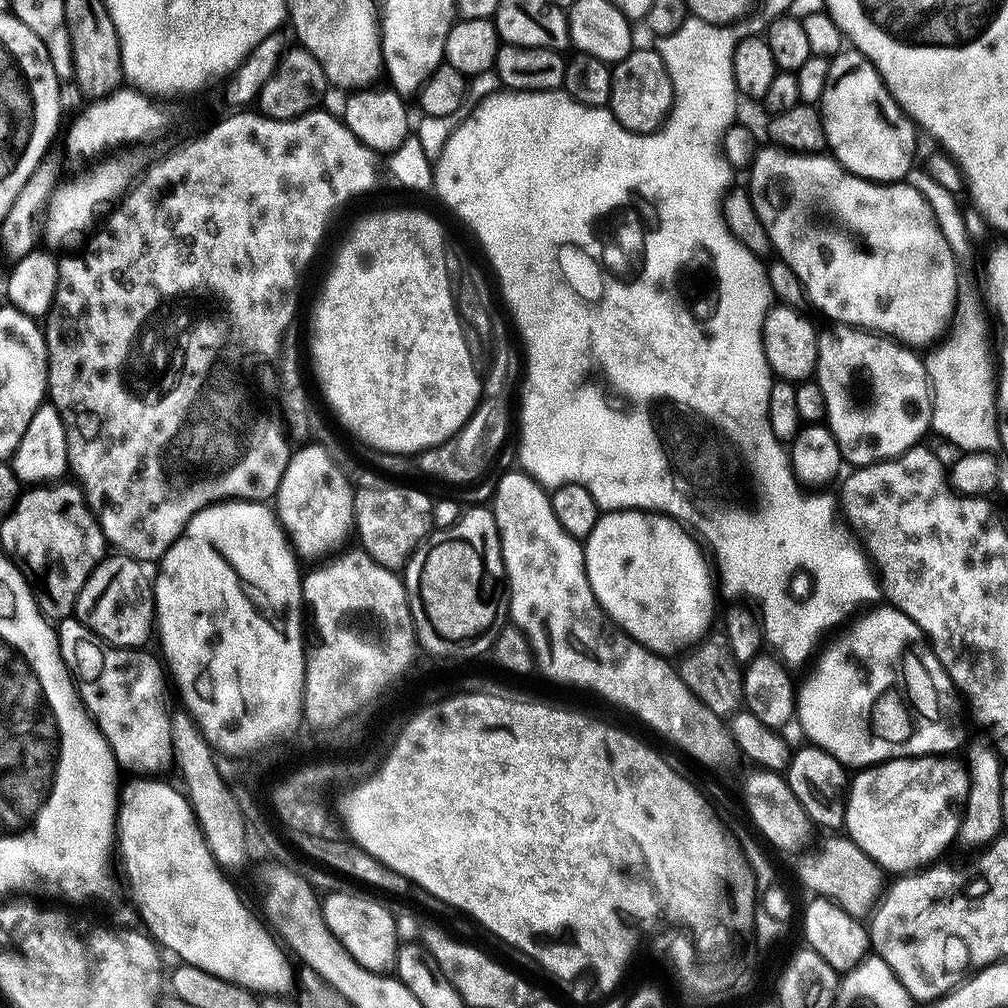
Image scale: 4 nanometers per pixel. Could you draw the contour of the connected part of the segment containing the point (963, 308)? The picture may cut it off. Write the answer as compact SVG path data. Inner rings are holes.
M979 259L975 260L972 264L972 268L968 268L968 280L956 280L956 295L959 297L956 302L956 310L952 317L952 323L950 325L950 331L931 349L932 352L929 356L925 355L923 357L924 369L928 375L928 382L932 390L932 422L930 425L931 431L933 433L937 432L940 436L945 436L952 444L957 444L961 449L961 453L967 454L969 452L986 452L989 454L999 453L1001 451L1002 445L1000 443L1000 425L996 423L996 393L998 391L998 368L994 363L994 352L992 356L992 344L988 341L988 320L983 316L982 313L976 312L980 308L980 304L976 300L984 300L986 296L985 289L982 287L982 264Z

